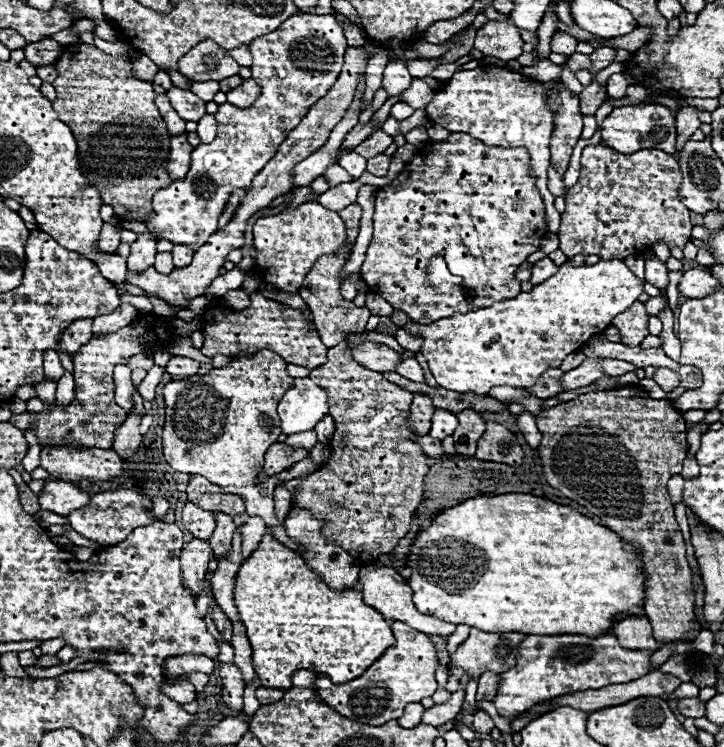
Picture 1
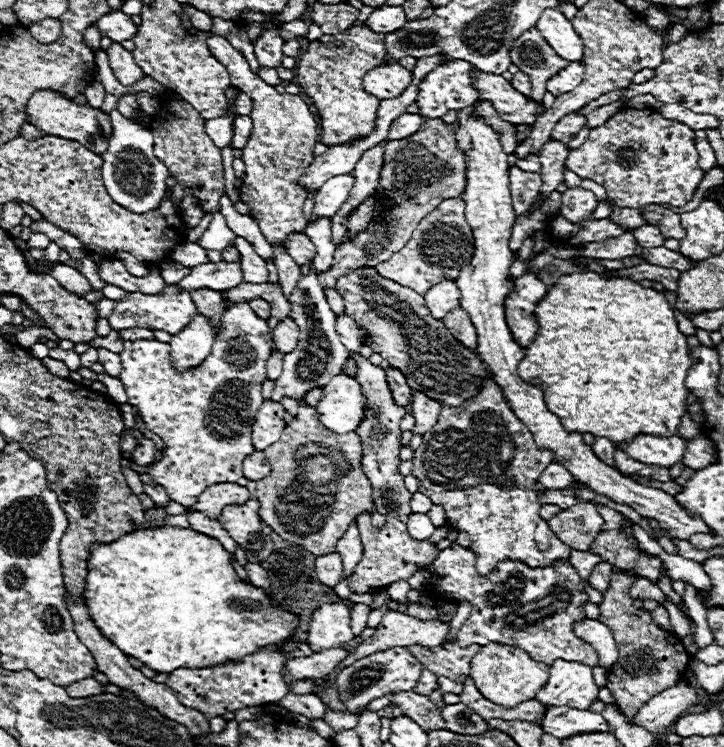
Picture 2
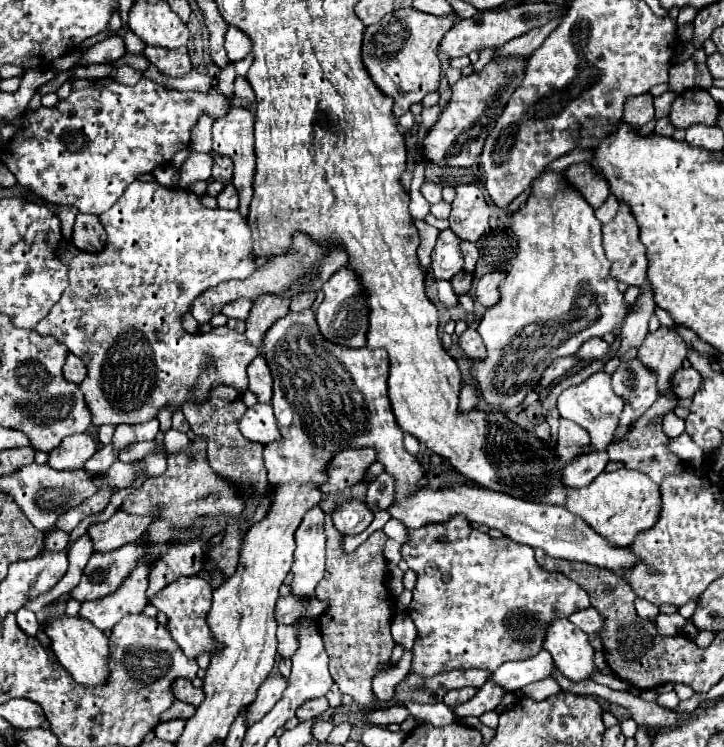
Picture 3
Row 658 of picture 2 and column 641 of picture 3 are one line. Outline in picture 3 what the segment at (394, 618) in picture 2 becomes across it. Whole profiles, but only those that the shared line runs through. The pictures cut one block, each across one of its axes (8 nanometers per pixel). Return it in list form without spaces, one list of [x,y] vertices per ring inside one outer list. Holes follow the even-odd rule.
[[[660,326],[656,332],[646,336],[646,342],[638,348],[638,358],[656,372],[658,392],[664,396],[674,396],[670,392],[670,378],[682,366],[688,346],[678,332],[672,328]]]

